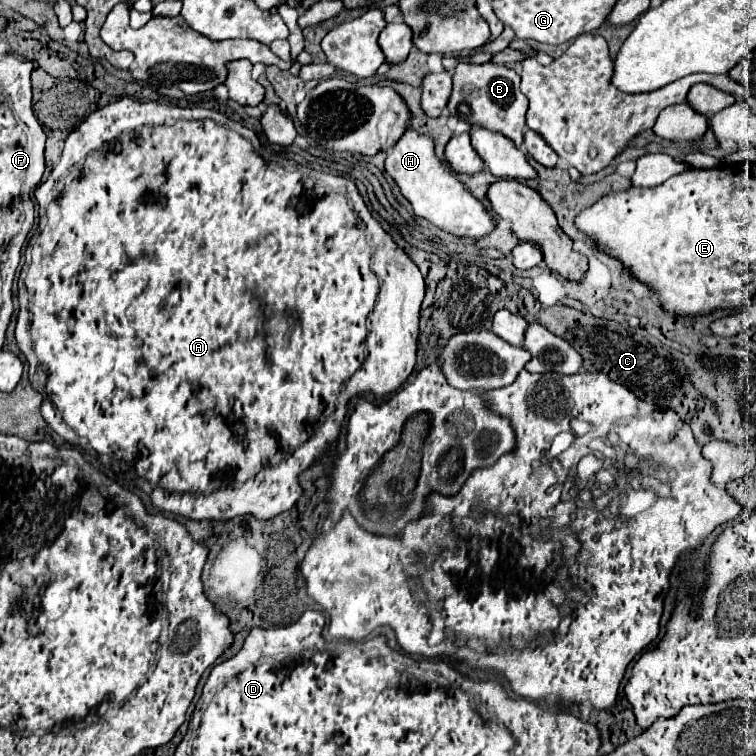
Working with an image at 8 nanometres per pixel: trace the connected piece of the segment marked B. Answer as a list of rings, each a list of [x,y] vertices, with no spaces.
[[[458,63],[452,77],[452,95],[448,101],[448,111],[460,121],[472,125],[478,123],[488,127],[490,131],[502,133],[516,147],[520,147],[524,141],[528,99],[520,91],[520,75],[506,65]]]

